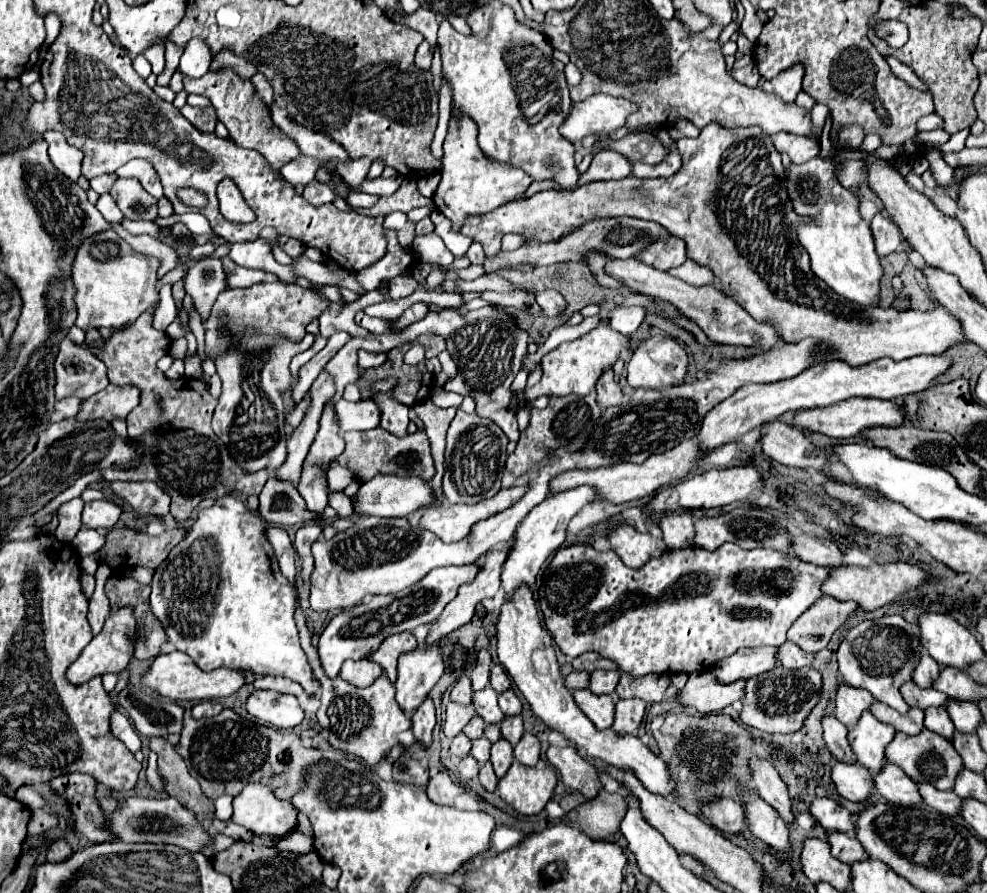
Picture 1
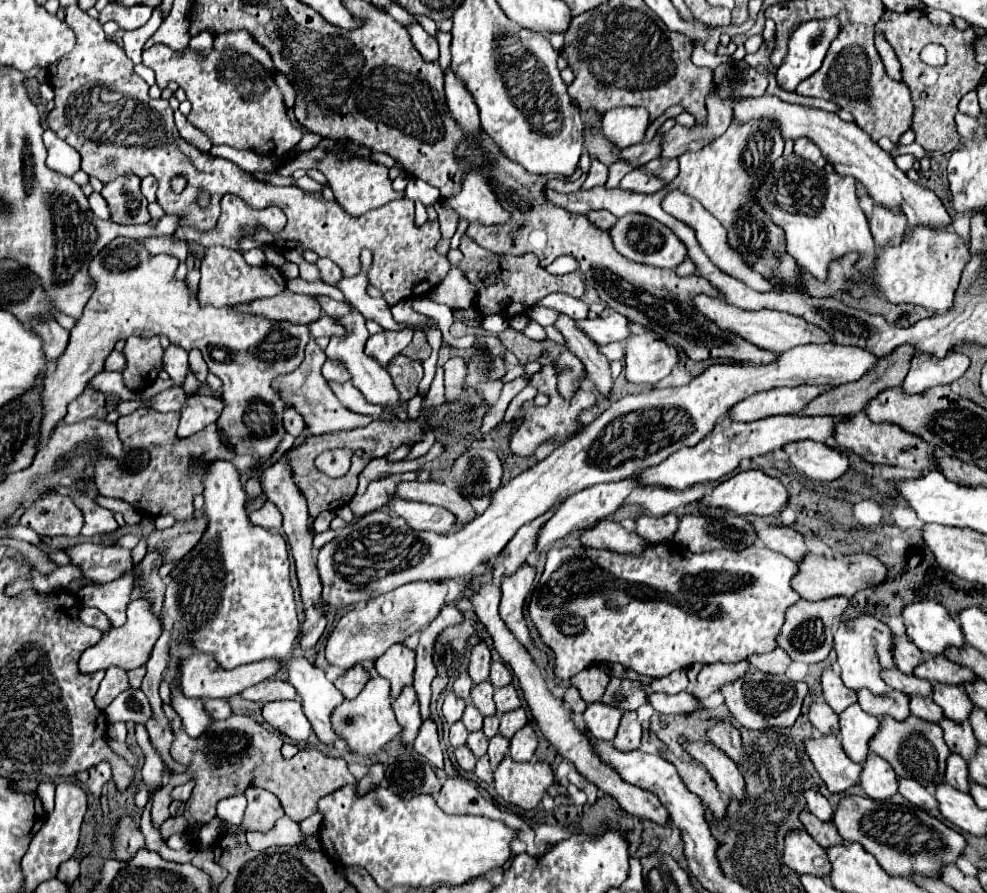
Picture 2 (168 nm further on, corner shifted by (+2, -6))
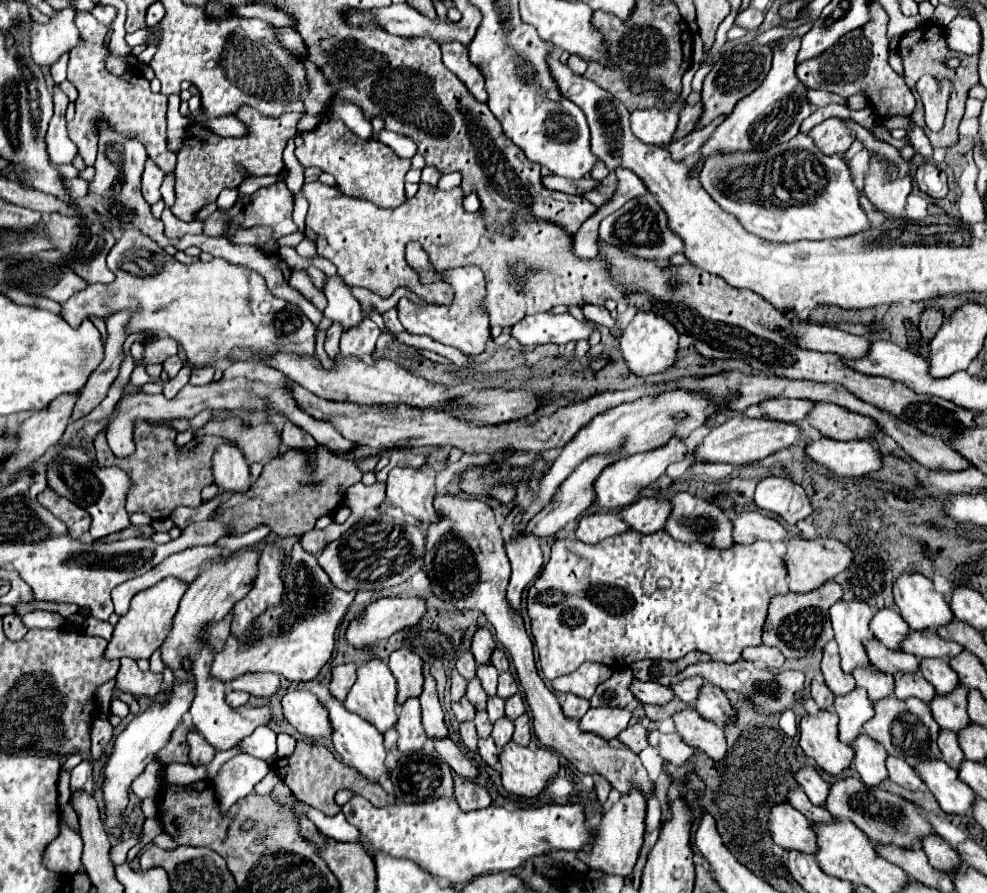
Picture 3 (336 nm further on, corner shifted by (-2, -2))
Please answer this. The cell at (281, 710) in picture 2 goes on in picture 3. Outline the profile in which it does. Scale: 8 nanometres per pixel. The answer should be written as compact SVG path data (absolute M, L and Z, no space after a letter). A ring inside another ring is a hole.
M290 691L282 697L282 711L286 721L306 737L330 735L330 721L326 709L310 691Z

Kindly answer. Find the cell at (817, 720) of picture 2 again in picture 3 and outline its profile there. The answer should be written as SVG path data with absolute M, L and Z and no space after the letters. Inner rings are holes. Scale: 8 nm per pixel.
M812 683L812 699L816 701L818 709L830 709L834 703L834 695L824 683Z

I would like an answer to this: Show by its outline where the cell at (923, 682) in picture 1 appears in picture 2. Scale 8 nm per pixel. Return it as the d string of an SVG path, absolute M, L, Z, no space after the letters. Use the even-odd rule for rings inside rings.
M894 635L892 639L894 639L892 641L892 657L896 661L896 667L904 673L912 673L914 667L924 661L924 655L908 639L908 635Z

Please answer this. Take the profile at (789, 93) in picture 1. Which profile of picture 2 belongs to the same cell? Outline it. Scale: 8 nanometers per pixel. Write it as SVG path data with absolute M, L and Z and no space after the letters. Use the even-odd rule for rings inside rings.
M836 17L802 23L788 41L788 55L778 69L778 87L794 91L800 81L820 69L830 43L838 37L842 23Z

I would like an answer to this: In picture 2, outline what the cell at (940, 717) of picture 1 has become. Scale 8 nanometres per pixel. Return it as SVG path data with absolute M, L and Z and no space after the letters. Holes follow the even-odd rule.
M920 695L910 697L910 713L932 723L938 723L940 717L944 717L942 709L930 697L920 697Z

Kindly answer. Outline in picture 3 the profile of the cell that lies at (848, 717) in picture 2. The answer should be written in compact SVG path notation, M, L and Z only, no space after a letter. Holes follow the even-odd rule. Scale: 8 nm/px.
M858 687L848 695L836 697L834 709L840 717L840 723L838 723L840 741L846 745L852 745L854 739L862 735L864 723L868 719L872 719L872 715L874 715L874 705L866 697L866 691L858 689Z

